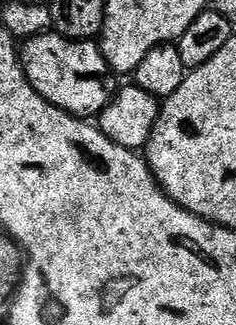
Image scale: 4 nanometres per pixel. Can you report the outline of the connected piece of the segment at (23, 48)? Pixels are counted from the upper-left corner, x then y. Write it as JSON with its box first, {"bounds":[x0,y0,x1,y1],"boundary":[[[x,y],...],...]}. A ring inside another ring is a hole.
{"bounds":[20,30,119,118],"boundary":[[[50,30],[20,45],[21,68],[33,89],[56,108],[82,118],[100,117],[113,99],[119,80],[93,40],[69,40]]]}

